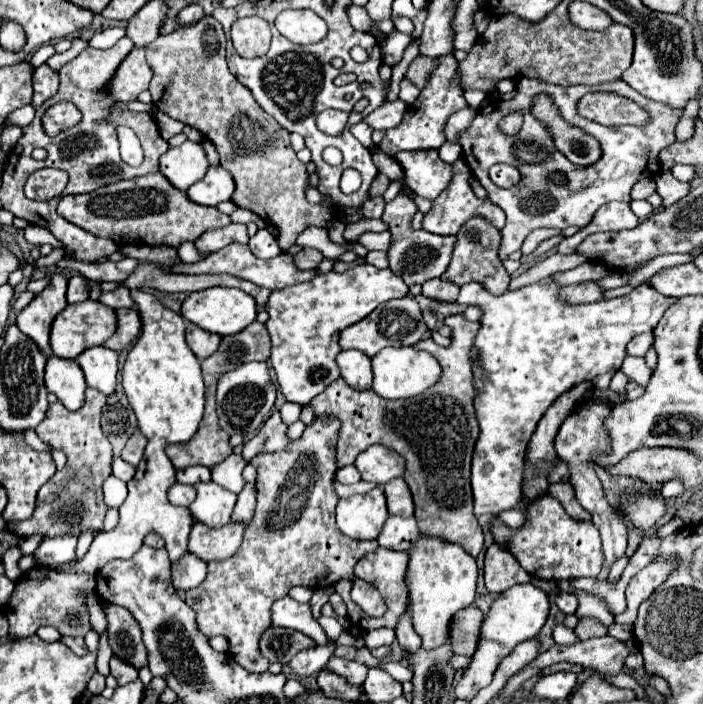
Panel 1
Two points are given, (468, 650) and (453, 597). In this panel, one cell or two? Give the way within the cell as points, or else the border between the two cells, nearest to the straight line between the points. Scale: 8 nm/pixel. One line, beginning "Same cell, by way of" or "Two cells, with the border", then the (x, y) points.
Two cells, with the border (448, 643), (451, 624), (453, 618), (455, 617), (455, 614), (475, 604)

